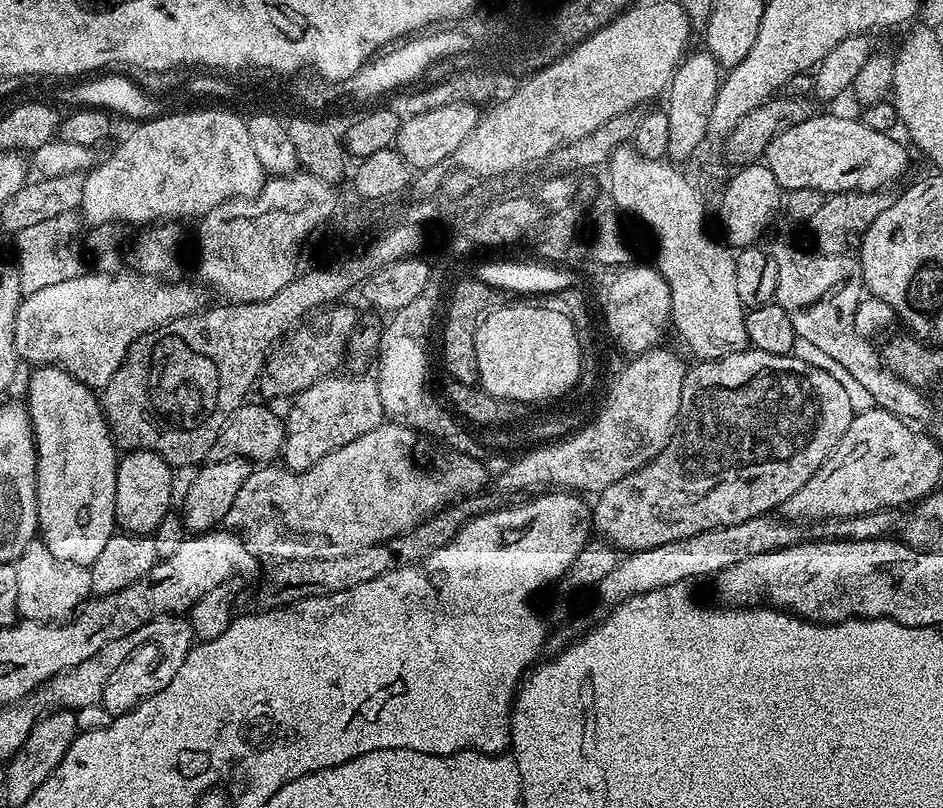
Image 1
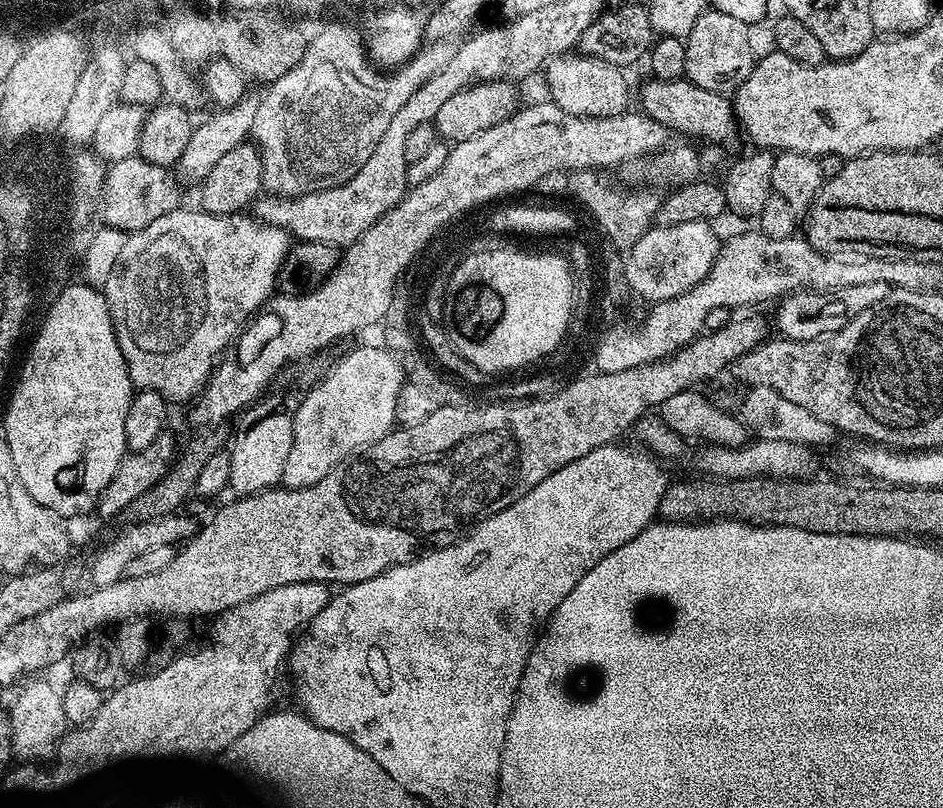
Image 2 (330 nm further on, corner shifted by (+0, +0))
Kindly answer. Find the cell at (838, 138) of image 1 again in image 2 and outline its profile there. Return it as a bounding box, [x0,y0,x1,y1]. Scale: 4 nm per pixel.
[639,78,738,144]

